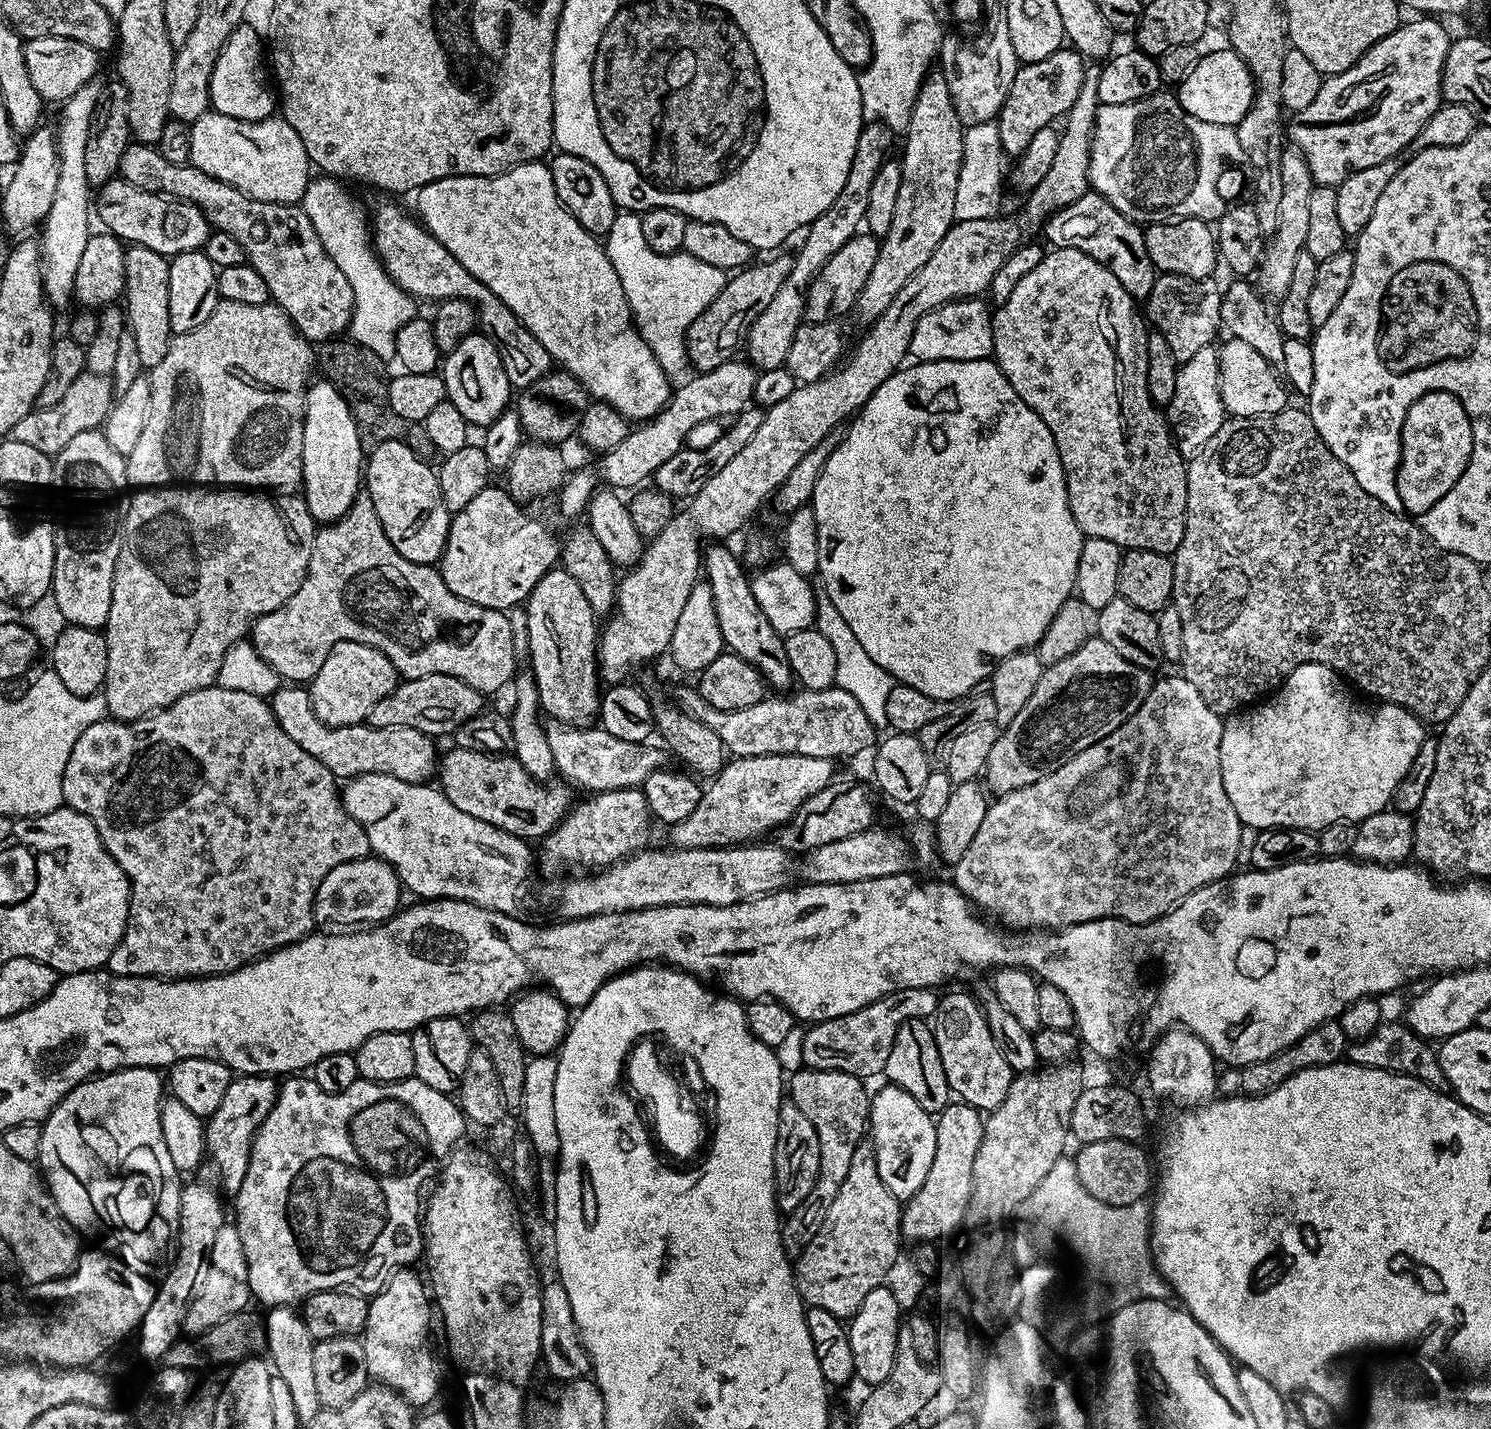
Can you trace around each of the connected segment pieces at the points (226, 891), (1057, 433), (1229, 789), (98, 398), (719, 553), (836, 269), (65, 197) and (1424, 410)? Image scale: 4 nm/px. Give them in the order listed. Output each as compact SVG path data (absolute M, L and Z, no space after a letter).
M219 686L194 690L190 694L182 694L182 698L178 698L170 707L162 708L159 712L153 712L152 715L145 716L143 720L125 722L105 718L94 722L94 726L86 726L86 730L82 730L78 742L74 742L74 750L70 750L70 758L66 761L66 770L62 770L62 798L67 807L73 808L74 811L81 812L82 815L88 817L91 831L95 835L96 832L100 835L99 843L112 855L114 862L118 862L118 866L122 866L130 885L128 925L124 931L124 936L118 942L116 949L110 954L106 965L107 971L114 973L115 976L158 976L161 980L195 980L202 976L221 976L251 964L270 952L276 952L279 948L286 948L313 931L312 903L316 897L318 886L322 886L322 878L326 878L326 874L330 874L330 870L334 870L334 866L342 866L342 862L357 860L372 852L366 830L362 830L359 822L344 809L342 792L338 787L338 777L330 770L326 770L326 766L322 766L322 762L318 762L318 758L306 754L306 750L302 750L302 746L298 746L298 742L294 742L294 738L289 738L286 735L286 730L282 730L282 726L278 726L278 722L272 713L272 705L265 697L246 694L246 690L226 690Z
M1052 248L1045 251L1042 262L1014 286L1010 298L999 305L991 313L993 346L991 355L1002 374L1014 386L1014 394L1046 422L1050 434L1054 438L1054 446L1058 446L1058 458L1062 462L1062 470L1066 478L1066 494L1070 502L1070 514L1074 514L1074 522L1078 522L1085 537L1107 538L1110 542L1118 542L1118 546L1125 550L1141 548L1154 550L1165 554L1175 553L1176 547L1182 542L1184 533L1184 515L1186 514L1186 478L1188 466L1185 457L1176 449L1176 442L1172 438L1172 431L1168 428L1167 415L1150 398L1150 390L1146 382L1146 366L1148 365L1148 334L1145 317L1138 307L1137 301L1106 270L1106 266L1099 264L1094 258L1082 254L1082 250L1073 248Z
M1310 662L1298 666L1290 675L1285 678L1279 689L1273 691L1267 698L1241 710L1231 713L1224 720L1222 730L1222 746L1220 747L1220 761L1222 762L1222 786L1226 786L1226 798L1230 798L1230 806L1238 814L1241 822L1246 822L1247 827L1253 830L1261 828L1307 828L1309 830L1319 830L1325 828L1333 820L1350 820L1359 822L1366 819L1368 814L1376 814L1385 811L1386 806L1391 805L1392 789L1398 786L1402 778L1406 778L1408 764L1414 762L1418 748L1426 738L1425 725L1410 710L1406 710L1397 704L1385 704L1376 702L1363 704L1360 700L1355 700L1348 693L1349 685L1345 677L1339 672L1335 672L1330 666Z
M85 370L78 378L74 378L74 382L70 382L70 390L66 390L65 396L56 405L45 408L35 407L30 414L26 414L26 418L22 418L18 426L14 426L14 430L10 433L11 439L26 442L26 446L34 446L34 450L42 450L42 454L55 457L56 453L62 450L62 446L69 444L78 434L97 431L103 425L104 419L108 417L113 403L111 379Z
M712 542L709 545L702 552L702 572L714 594L714 610L718 614L718 630L722 630L725 649L757 668L764 675L765 685L772 687L773 684L776 690L791 689L794 677L790 658L786 658L784 637L770 626L770 618L762 614L762 606L758 606L758 598L754 598L752 581L749 573L744 573L741 557L737 553L736 557L727 548L727 543Z
M857 234L851 236L838 250L838 254L831 256L816 272L816 277L810 282L804 293L804 320L807 323L840 320L847 312L851 313L856 306L858 294L862 294L862 286L866 286L866 278L870 278L870 270L874 262L878 262L880 240L871 234Z
M99 79L91 80L78 94L74 94L69 100L63 101L60 112L60 124L55 125L56 145L58 146L58 187L54 194L54 202L50 206L50 214L46 214L42 231L38 236L40 245L40 273L44 279L44 295L48 297L48 303L53 309L59 310L69 303L73 303L74 297L74 274L78 274L78 262L82 258L82 250L90 235L88 229L88 212L90 216L90 205L94 200L94 188L91 188L90 178L86 174L86 138L90 138L90 126L92 116L96 113L96 107L100 101L100 95L104 84Z
M1428 391L1411 404L1403 419L1402 454L1395 488L1401 509L1418 518L1457 484L1473 454L1473 426L1463 402L1452 392Z

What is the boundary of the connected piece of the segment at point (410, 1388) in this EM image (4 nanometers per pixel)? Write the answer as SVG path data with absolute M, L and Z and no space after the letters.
M416 1270L392 1273L384 1289L368 1302L368 1317L362 1333L369 1377L393 1390L413 1406L428 1404L440 1388L436 1356L428 1345L428 1327L434 1320L434 1308L425 1281Z

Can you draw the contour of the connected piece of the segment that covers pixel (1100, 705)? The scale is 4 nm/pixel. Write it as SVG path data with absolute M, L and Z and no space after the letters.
M1090 638L1070 658L1047 665L1026 706L1022 706L1014 722L1003 725L982 773L987 787L996 794L1013 792L1058 770L1086 746L1114 734L1142 706L1153 683L1149 669L1126 662L1104 640Z

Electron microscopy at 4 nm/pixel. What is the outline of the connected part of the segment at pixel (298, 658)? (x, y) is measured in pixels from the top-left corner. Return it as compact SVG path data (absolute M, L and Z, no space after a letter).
M364 490L360 491L354 498L350 510L346 510L344 517L336 521L335 524L323 525L317 531L314 546L310 550L307 573L304 575L298 590L278 610L260 616L250 629L250 643L254 646L254 650L258 650L262 662L266 662L272 667L277 676L284 682L288 682L288 680L310 682L314 678L314 674L318 674L318 670L322 670L322 662L326 662L326 654L330 654L330 650L334 650L334 646L338 646L340 641L362 642L381 650L390 659L390 662L394 663L397 673L403 679L417 680L419 677L425 677L426 674L434 673L450 674L451 677L458 677L467 685L474 686L486 696L490 696L492 692L498 691L506 684L508 686L518 672L518 668L516 668L518 649L514 644L514 638L511 636L510 623L508 623L505 613L498 608L478 606L474 602L466 602L462 598L458 598L449 590L444 579L440 577L439 571L433 565L410 562L406 558L402 558L402 554L398 554L398 550L394 550L390 538L386 538L386 530L382 530L382 522L378 522L378 514L374 510L374 502L370 502L367 491Z

